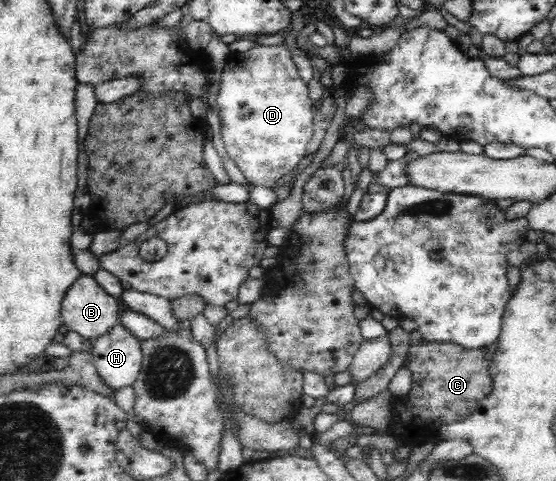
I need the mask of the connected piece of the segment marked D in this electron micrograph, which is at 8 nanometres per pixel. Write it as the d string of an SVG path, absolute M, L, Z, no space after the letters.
M255 45L243 53L232 53L223 68L223 82L221 92L216 96L216 106L221 120L221 139L246 181L273 189L277 180L297 167L307 154L314 127L313 108L307 85L299 77L286 45Z

